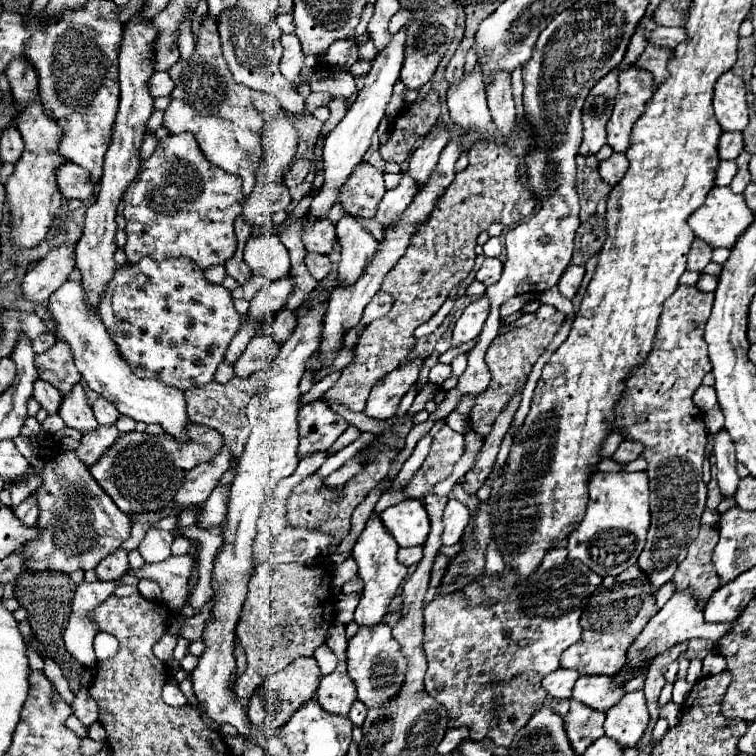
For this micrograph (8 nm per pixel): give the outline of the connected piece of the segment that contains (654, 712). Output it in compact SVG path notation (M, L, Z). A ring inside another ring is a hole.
M678 644L678 646L672 646L670 650L666 650L664 654L660 654L658 658L654 658L654 662L650 664L648 668L648 674L646 674L646 686L644 686L644 694L646 694L646 704L648 704L648 710L650 710L650 726L648 730L644 732L644 738L638 742L638 750L644 750L650 740L652 740L652 730L658 722L658 694L662 690L662 686L666 684L664 676L662 676L662 668L668 666L670 662L674 662L682 652L686 652L686 644Z

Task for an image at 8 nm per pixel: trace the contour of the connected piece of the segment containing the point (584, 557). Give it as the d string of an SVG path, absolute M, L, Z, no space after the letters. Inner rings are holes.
M594 472L592 480L588 482L588 508L586 508L586 516L580 522L580 526L570 534L568 538L568 558L576 558L580 562L584 562L590 570L594 570L596 574L600 574L600 566L594 566L594 536L598 536L600 532L606 530L622 530L628 534L636 536L636 552L640 552L646 542L646 532L650 526L650 510L648 510L648 476L646 472L618 472L618 474L602 474L602 472Z

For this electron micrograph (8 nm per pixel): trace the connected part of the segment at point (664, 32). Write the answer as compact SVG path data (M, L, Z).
M658 26L646 40L648 44L652 44L654 48L674 48L678 46L682 40L686 38L686 32L684 28L664 28L664 26Z

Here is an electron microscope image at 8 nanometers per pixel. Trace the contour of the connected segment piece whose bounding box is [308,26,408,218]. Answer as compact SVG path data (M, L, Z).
M404 26L398 34L392 36L388 50L380 52L380 58L376 58L368 78L366 78L366 84L358 94L358 100L348 110L348 114L342 118L342 122L328 134L328 138L324 142L324 182L308 208L310 218L326 218L328 216L330 208L336 204L336 190L340 190L340 186L348 180L348 174L352 174L352 170L362 162L364 154L368 152L368 148L372 144L372 136L374 136L380 120L384 118L384 108L390 102L394 82L400 76L402 58L404 58L406 28L408 26Z

